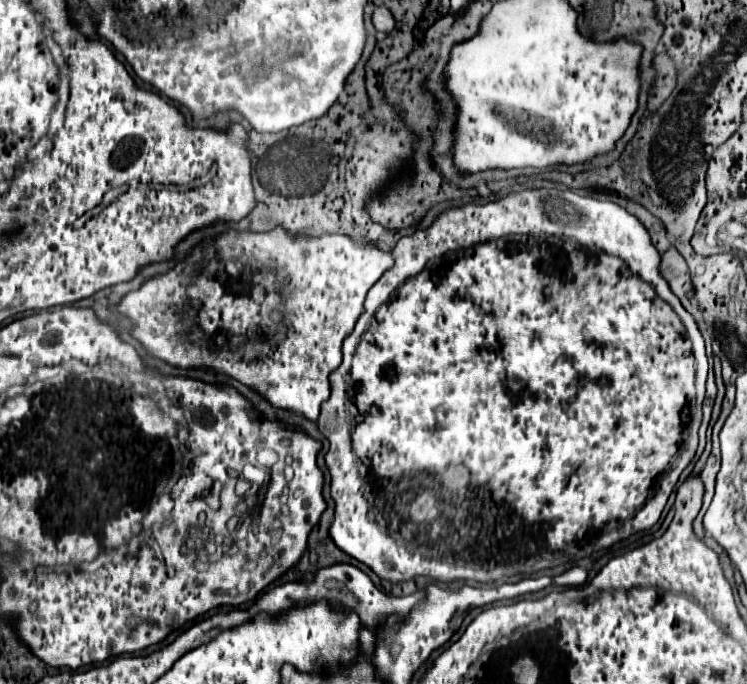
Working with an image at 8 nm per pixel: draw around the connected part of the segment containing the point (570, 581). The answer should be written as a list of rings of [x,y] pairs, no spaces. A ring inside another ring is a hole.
[[[575,566],[575,568],[554,577],[553,583],[563,587],[579,586],[579,584],[585,584],[585,580],[587,580],[587,570],[581,566]]]

